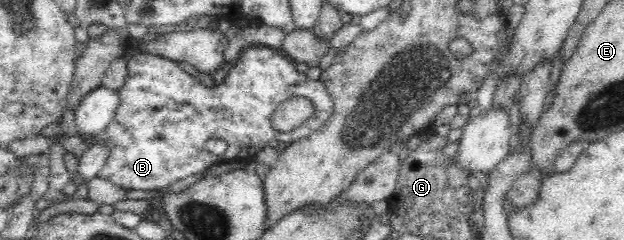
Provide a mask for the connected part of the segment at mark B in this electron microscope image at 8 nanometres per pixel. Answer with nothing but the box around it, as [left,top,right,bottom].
[83,46,334,191]

